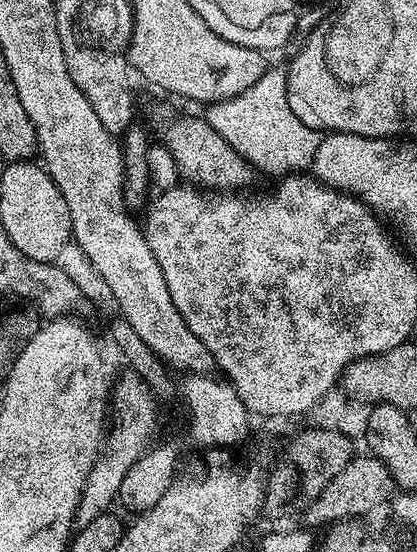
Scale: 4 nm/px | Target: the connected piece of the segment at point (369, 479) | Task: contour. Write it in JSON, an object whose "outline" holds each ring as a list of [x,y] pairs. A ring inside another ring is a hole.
{"outline":[[[358,454],[349,460],[344,470],[340,470],[340,474],[336,474],[336,478],[332,478],[332,482],[328,482],[322,493],[305,508],[300,516],[303,520],[301,523],[307,529],[315,530],[314,528],[321,529],[340,520],[366,518],[369,512],[376,511],[382,503],[383,507],[395,492],[396,485],[388,466],[384,466],[384,462],[380,462],[374,456]]]}

